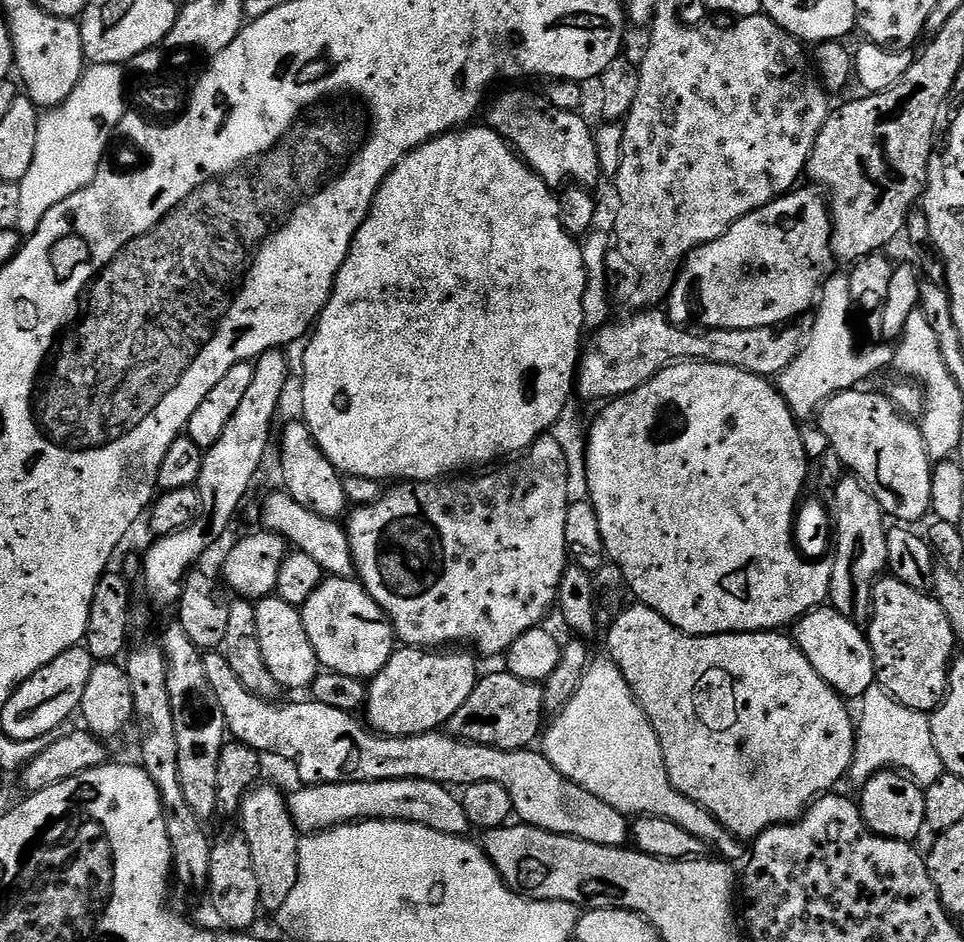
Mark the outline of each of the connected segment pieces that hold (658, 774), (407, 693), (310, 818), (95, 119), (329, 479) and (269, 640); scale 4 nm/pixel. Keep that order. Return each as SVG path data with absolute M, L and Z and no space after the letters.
M610 658L603 659L597 664L595 661L585 671L574 698L553 719L556 721L552 725L547 725L542 736L544 759L577 788L584 788L590 795L596 796L617 812L625 813L632 818L655 817L669 820L686 830L688 835L697 841L705 840L706 843L714 844L718 848L726 842L729 843L728 831L713 820L704 808L699 808L692 801L684 799L668 781L668 772L664 769L664 756L660 752L660 743L652 724L637 704L626 678L622 678L616 663Z
M397 647L386 666L367 685L367 727L382 736L421 736L443 729L470 698L478 679L477 657L471 651L449 652L452 653L447 656L444 650Z
M387 780L377 784L326 784L323 786L304 786L290 796L292 821L297 829L304 834L319 834L353 822L365 820L404 820L408 824L421 824L433 828L441 836L460 838L465 835L466 821L464 818L464 805L459 799L451 796L443 785L430 785L427 781Z
M97 64L80 77L74 94L38 126L38 146L34 146L34 162L30 174L19 184L21 201L17 229L27 238L38 230L42 218L63 200L78 194L96 177L100 165L114 139L114 133L124 117L124 71L120 66Z
M302 422L288 424L284 428L284 437L280 440L280 476L284 479L283 491L292 496L294 502L306 506L306 510L327 520L345 515L344 508L347 509L349 503L344 480L320 452L320 448L312 440L307 425Z
M275 594L265 600L255 601L255 606L258 618L258 642L262 645L262 658L266 658L270 674L274 674L281 689L311 689L316 677L322 671L322 665L314 654L314 646L310 646L310 637L306 634L300 609L290 606L290 602L282 602L282 598L278 598Z

